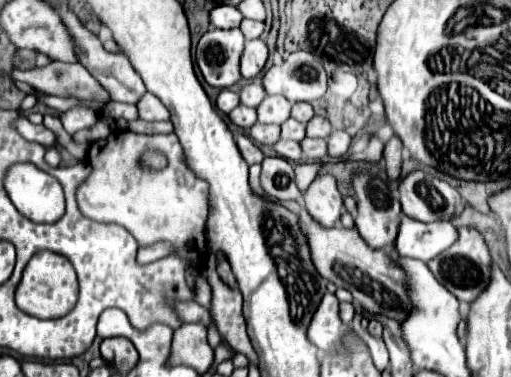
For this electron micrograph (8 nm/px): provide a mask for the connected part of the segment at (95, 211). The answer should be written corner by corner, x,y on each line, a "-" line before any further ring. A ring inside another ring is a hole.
114,132
106,140
98,140
90,146
88,162
92,164
92,174
86,178
86,182
78,188
78,206
80,212
96,222
112,222
124,226
140,246
148,246
152,242
168,240
178,250
176,254
182,258
188,258
196,266
202,266
206,258
206,236
204,236
204,224
208,214
208,184
200,178
196,178
190,168
184,164
184,154
178,138
174,134
136,134
136,132
-
146,148
156,148
166,154
168,166
160,172
156,170
140,170
138,168
138,156

